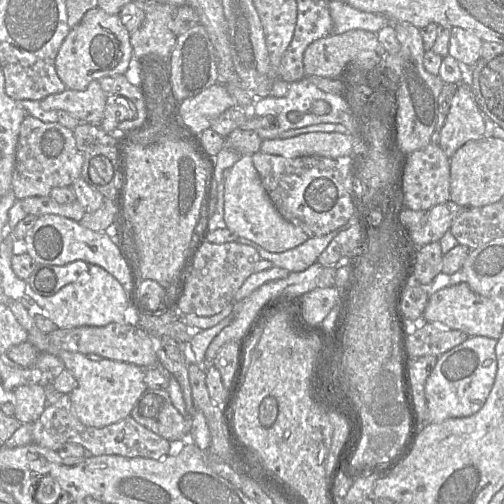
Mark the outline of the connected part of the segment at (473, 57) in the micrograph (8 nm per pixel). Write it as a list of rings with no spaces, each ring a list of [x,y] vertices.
[[[460,27],[450,30],[448,55],[473,68],[481,59],[483,40]]]

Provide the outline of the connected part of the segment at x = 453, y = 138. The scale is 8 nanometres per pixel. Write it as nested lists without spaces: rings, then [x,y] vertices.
[[[458,84],[451,101],[444,126],[440,132],[439,146],[448,158],[469,141],[485,135],[485,118],[477,104],[471,86]]]

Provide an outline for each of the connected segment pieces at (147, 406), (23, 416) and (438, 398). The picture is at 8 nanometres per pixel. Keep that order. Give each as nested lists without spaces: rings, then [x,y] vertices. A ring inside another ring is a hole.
[[[147,388],[137,400],[130,416],[170,442],[187,441],[190,437],[191,417],[183,416],[174,407],[166,390]]]
[[[40,384],[19,385],[12,390],[14,417],[21,423],[33,423],[46,407],[45,388]]]
[[[469,336],[463,343],[437,356],[437,363],[425,383],[428,422],[441,423],[448,418],[468,417],[485,404],[497,373],[497,340]]]

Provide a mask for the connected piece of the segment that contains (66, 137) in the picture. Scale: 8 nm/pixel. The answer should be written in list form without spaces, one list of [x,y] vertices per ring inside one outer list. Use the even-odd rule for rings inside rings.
[[[26,115],[20,125],[11,190],[17,200],[50,196],[52,189],[70,187],[81,177],[83,156],[76,147],[73,130],[58,122],[45,123]]]

